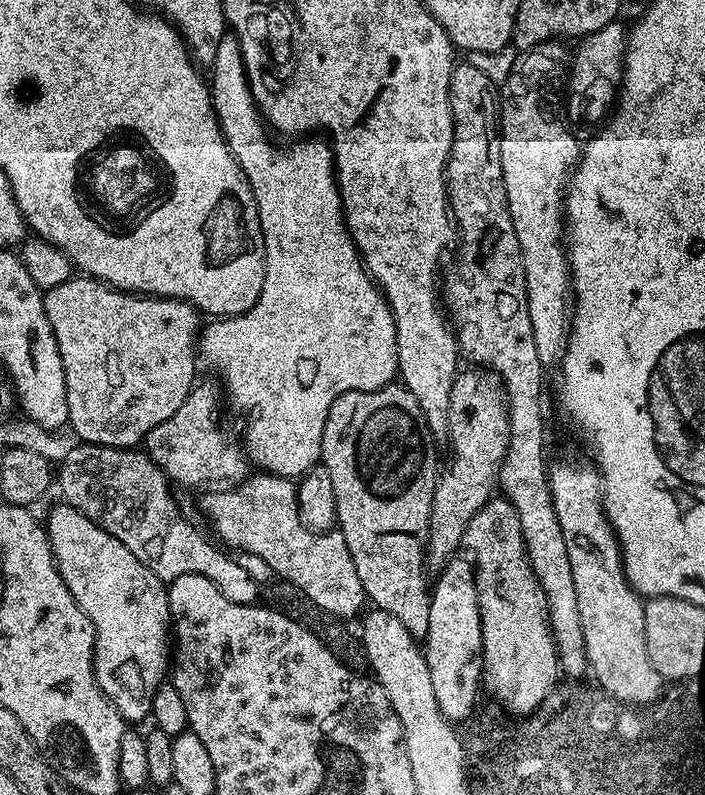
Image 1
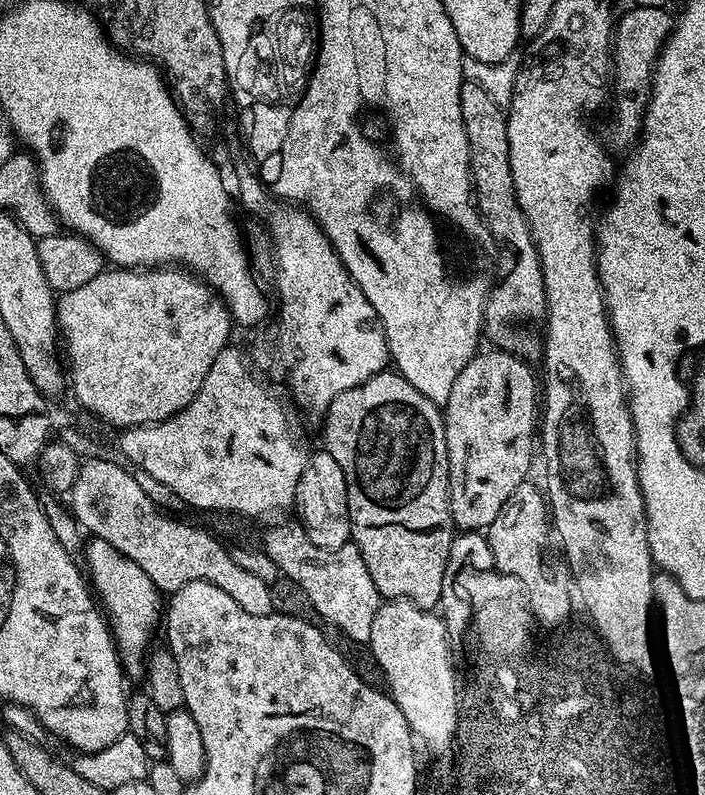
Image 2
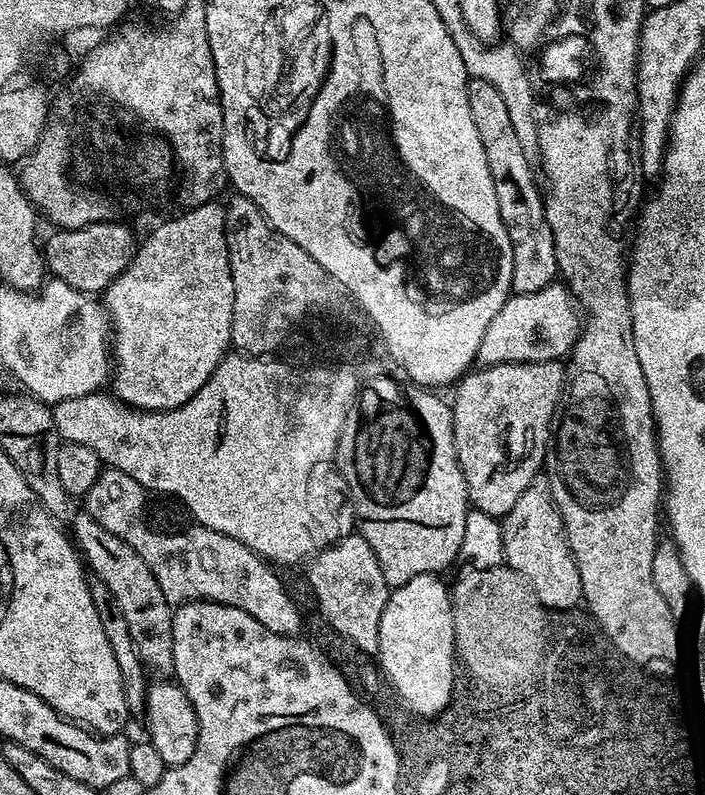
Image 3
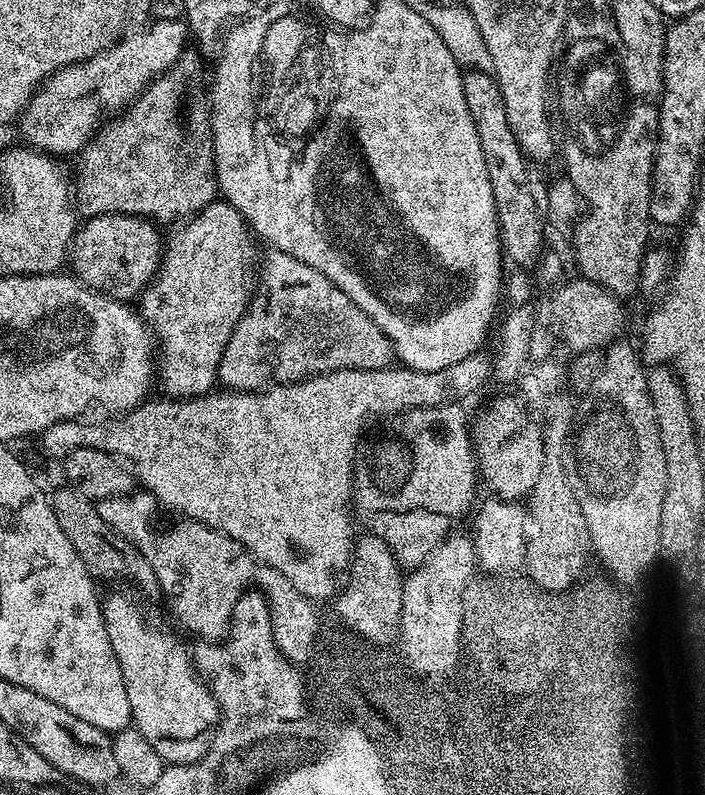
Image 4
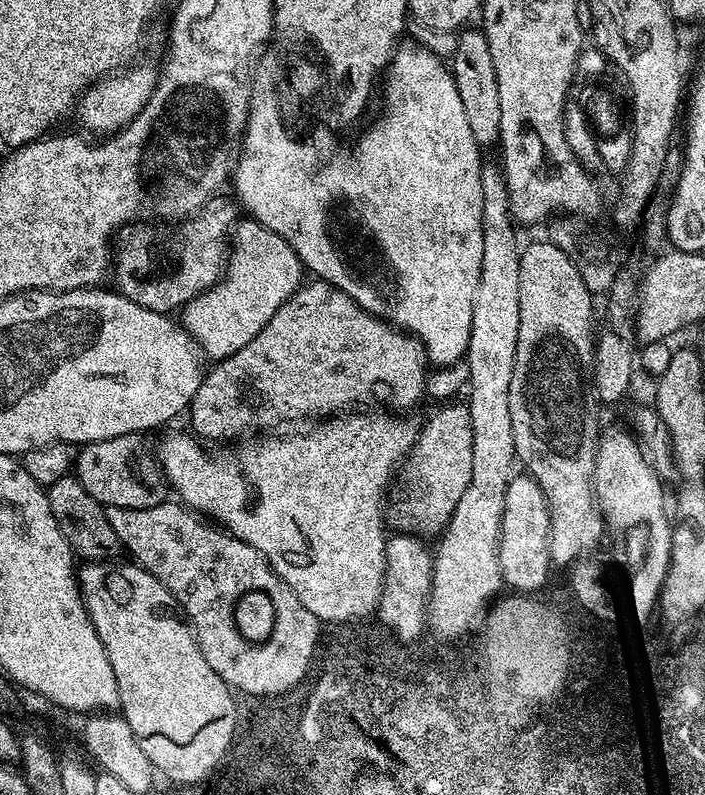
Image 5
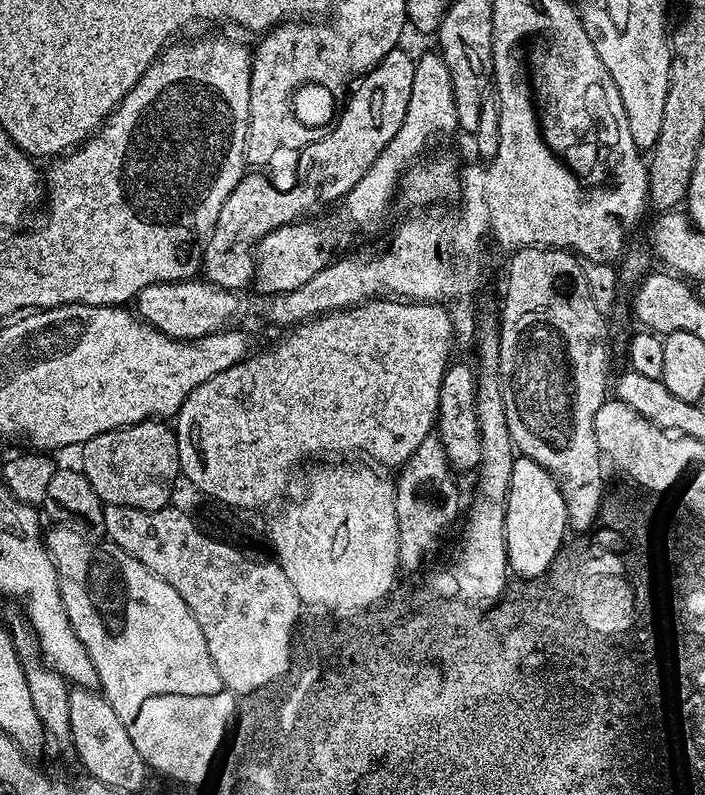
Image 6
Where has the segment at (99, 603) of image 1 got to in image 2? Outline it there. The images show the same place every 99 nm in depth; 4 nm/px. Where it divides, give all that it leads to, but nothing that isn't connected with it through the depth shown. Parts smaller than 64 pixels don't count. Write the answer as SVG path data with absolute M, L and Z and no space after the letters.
M89 539L84 549L84 560L91 591L98 597L112 629L120 663L129 677L136 676L139 672L141 675L146 668L146 653L153 643L152 631L155 630L156 623L159 620L161 623L162 620L162 593L154 586L154 582L150 582L150 578L146 578L146 573L142 571L142 566L138 566L138 562L130 562L130 558L114 550L110 542Z

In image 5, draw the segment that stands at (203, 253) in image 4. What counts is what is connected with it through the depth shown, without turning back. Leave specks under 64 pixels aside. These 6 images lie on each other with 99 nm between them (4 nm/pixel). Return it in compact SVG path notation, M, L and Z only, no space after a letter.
M251 218L237 219L230 232L230 248L232 253L227 253L226 267L223 269L219 280L210 288L193 297L183 305L184 320L182 327L197 345L202 349L205 357L209 356L209 361L215 362L223 360L225 356L238 351L241 344L260 327L270 320L276 312L278 306L282 305L296 292L302 282L300 272L302 265L298 254L290 246L290 242L279 237L274 231L267 229L266 226L258 223Z

